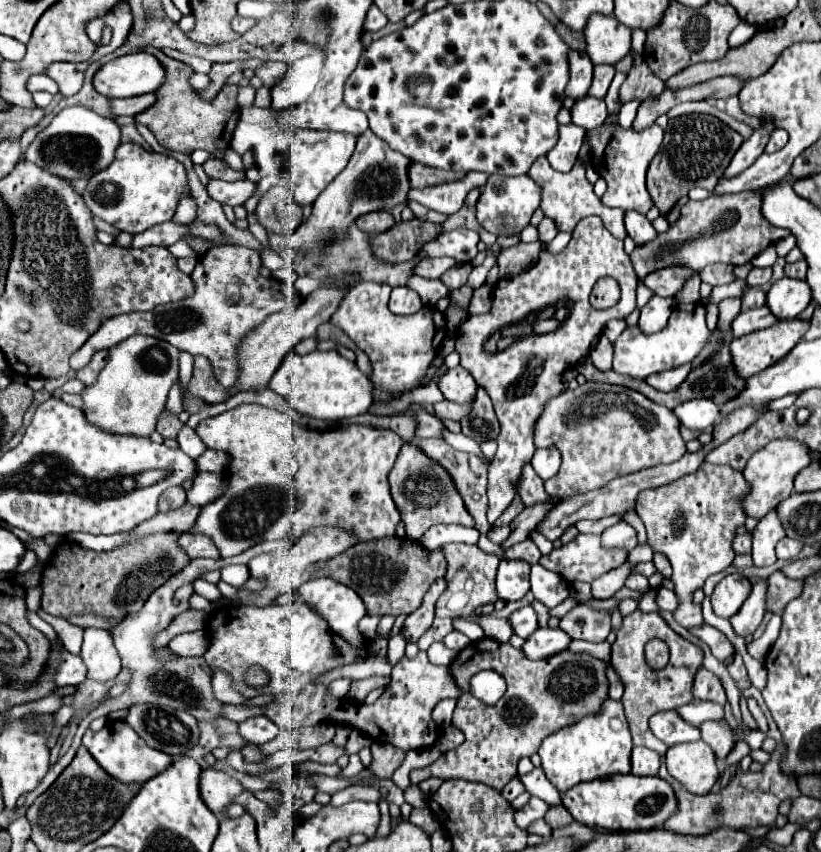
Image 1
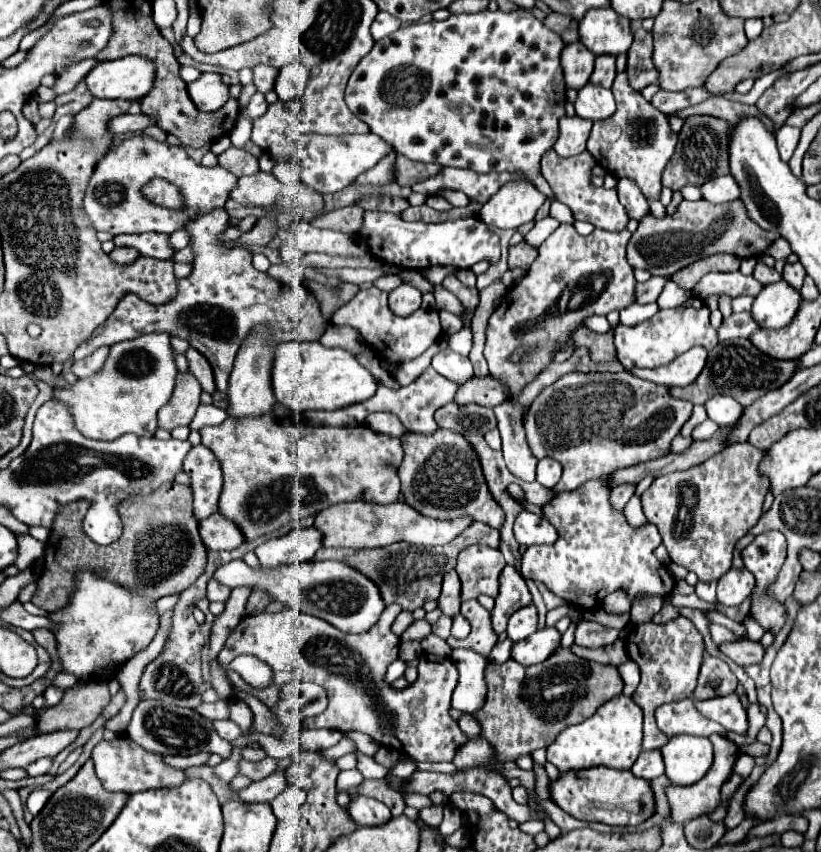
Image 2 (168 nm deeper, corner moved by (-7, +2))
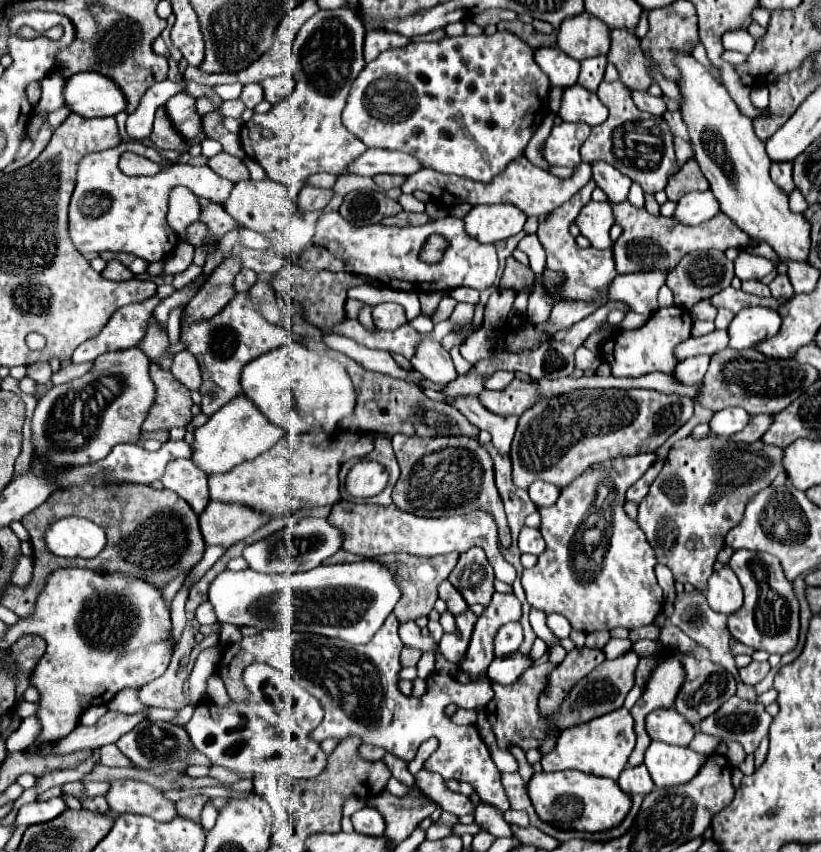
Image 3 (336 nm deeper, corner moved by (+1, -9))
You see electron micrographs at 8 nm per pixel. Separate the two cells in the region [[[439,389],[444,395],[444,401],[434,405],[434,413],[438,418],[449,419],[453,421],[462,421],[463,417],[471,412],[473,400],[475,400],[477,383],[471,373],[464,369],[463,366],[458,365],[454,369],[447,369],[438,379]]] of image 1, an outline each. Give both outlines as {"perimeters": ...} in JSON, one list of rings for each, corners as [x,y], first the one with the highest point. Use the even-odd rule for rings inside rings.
{"perimeters":[[[[458,365],[454,369],[447,369],[438,379],[439,389],[445,399],[452,403],[473,404],[477,383],[471,373]]],[[[444,399],[444,401],[435,404],[434,408],[434,413],[440,420],[449,419],[460,422],[471,412],[472,404],[470,402],[465,404],[452,403],[448,399]]]]}

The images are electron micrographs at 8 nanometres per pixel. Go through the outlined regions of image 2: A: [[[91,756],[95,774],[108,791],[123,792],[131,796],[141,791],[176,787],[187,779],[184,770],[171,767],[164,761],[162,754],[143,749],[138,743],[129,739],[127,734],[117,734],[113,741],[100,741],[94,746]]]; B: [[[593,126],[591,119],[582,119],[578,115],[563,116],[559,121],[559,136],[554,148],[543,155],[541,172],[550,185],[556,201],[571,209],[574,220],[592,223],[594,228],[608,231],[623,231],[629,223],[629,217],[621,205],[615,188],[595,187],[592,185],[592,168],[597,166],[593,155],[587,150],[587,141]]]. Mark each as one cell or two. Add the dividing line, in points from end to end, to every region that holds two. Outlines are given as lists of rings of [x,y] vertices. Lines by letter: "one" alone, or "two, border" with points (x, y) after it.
A: one
B: two, border (553, 149), (561, 157), (573, 156), (579, 154), (584, 149), (586, 150)

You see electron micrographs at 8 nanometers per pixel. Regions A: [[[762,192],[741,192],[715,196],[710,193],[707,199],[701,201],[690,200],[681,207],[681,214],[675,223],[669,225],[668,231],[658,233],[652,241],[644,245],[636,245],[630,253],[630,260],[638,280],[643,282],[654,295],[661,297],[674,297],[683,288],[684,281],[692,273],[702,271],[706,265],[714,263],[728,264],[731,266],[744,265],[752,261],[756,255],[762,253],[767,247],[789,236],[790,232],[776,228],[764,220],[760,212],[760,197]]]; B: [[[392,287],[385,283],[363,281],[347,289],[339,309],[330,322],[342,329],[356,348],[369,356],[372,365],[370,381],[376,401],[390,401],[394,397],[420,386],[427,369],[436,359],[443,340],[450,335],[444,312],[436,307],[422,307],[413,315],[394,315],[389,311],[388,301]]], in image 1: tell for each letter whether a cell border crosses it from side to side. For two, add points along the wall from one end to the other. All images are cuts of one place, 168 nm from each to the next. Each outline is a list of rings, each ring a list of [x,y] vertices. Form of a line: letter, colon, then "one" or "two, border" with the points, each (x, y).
A: two, border (696, 271), (692, 268), (681, 266), (665, 267), (650, 272), (643, 281)
B: one

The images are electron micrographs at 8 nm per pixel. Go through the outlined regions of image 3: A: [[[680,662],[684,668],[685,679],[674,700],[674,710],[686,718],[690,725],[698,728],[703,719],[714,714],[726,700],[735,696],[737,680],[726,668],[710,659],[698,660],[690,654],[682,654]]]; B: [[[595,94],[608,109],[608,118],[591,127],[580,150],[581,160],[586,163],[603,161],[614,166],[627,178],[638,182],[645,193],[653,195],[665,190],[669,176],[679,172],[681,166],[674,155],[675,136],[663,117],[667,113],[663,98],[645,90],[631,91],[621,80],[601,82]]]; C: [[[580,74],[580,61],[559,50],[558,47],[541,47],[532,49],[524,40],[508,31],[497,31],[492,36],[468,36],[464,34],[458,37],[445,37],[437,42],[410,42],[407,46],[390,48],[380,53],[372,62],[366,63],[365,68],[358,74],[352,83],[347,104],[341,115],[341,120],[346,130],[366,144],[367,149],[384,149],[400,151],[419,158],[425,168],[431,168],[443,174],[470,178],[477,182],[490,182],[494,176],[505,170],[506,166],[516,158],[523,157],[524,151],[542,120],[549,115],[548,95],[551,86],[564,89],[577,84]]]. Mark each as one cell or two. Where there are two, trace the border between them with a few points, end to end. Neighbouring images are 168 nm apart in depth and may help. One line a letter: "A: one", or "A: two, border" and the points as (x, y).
A: one
B: two, border (631, 91), (631, 99), (639, 109), (662, 117)
C: two, border (534, 49), (533, 59), (551, 85)

